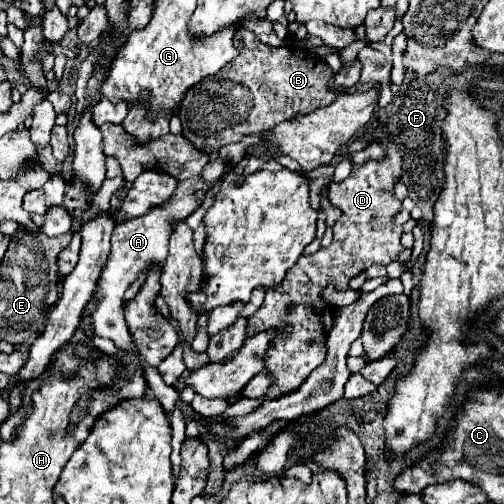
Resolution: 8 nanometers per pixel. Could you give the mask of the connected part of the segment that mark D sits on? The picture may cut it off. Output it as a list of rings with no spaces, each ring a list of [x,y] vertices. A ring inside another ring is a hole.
[[[385,125],[375,129],[373,141],[385,149],[385,157],[381,161],[367,159],[365,165],[353,165],[353,171],[347,179],[329,185],[329,201],[333,207],[341,209],[343,215],[333,225],[333,241],[329,247],[319,249],[307,259],[299,259],[297,265],[287,273],[285,285],[277,289],[269,289],[265,293],[263,305],[247,319],[247,337],[261,331],[275,331],[275,337],[263,357],[265,371],[271,373],[273,383],[269,391],[265,391],[267,399],[279,399],[291,391],[297,391],[301,383],[309,377],[313,369],[317,369],[325,361],[325,339],[335,323],[335,307],[331,307],[323,299],[323,289],[329,281],[335,281],[337,291],[349,289],[349,281],[371,267],[373,263],[389,265],[397,261],[403,251],[401,233],[403,227],[393,223],[393,217],[403,209],[401,201],[395,199],[393,187],[403,173],[403,159],[389,137]],[[293,303],[293,313],[287,315],[285,307]],[[291,325],[291,335],[285,333],[285,327]]]

